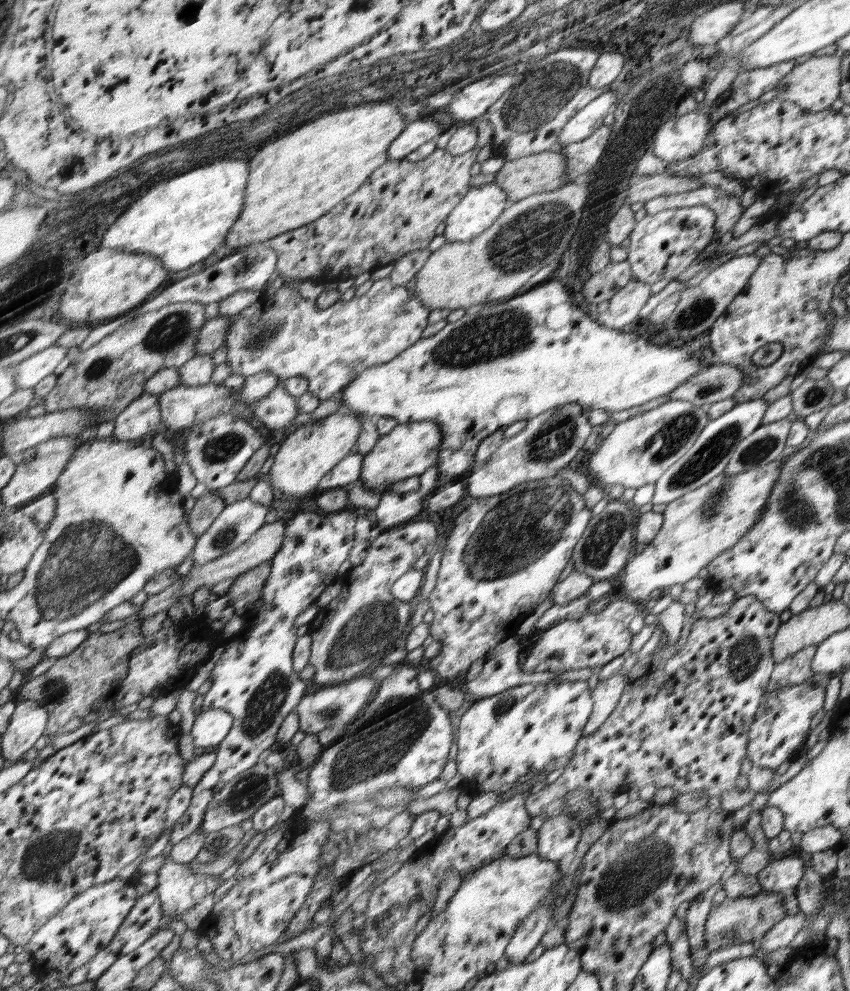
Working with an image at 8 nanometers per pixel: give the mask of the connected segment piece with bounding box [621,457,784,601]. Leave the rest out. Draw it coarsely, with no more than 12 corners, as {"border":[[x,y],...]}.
{"border":[[721,473],[669,502],[624,566],[632,600],[698,576],[763,514],[780,474]]}

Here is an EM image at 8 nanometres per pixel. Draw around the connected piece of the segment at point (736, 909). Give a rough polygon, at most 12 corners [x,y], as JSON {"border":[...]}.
{"border":[[764,891],[712,906],[708,952],[754,942],[786,916]]}

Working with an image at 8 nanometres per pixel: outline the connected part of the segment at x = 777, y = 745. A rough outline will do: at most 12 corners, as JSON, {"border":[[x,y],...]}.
{"border":[[817,679],[768,695],[753,725],[752,767],[777,769],[824,704]]}

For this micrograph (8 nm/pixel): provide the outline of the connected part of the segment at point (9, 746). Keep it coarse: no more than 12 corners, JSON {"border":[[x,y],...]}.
{"border":[[18,700],[3,735],[3,754],[17,762],[45,736],[51,712]]}

